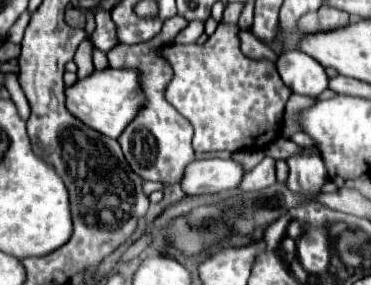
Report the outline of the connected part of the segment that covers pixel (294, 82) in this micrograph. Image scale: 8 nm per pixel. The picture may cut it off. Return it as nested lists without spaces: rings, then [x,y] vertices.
[[[287,50],[287,54],[281,52],[277,56],[277,72],[295,94],[311,98],[317,98],[317,94],[321,94],[329,82],[325,68],[299,50]]]

